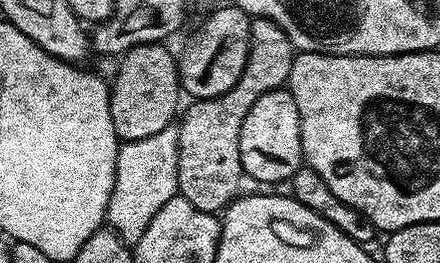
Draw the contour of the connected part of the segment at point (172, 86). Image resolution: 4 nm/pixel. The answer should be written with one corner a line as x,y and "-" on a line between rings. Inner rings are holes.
164,42
134,45
119,57
120,69
110,84
110,118
114,118
114,130
121,141
147,138
177,119
182,97
180,70
177,57
172,57
167,46

